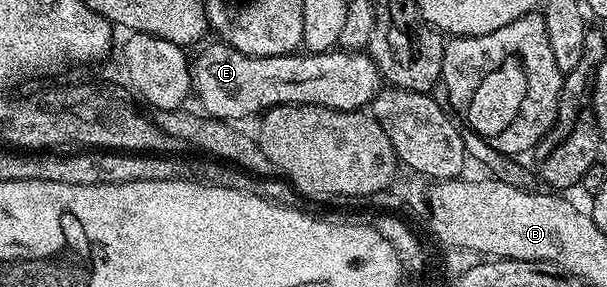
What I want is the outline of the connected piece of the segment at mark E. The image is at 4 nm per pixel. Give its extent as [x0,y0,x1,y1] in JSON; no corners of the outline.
[191,44,382,123]

